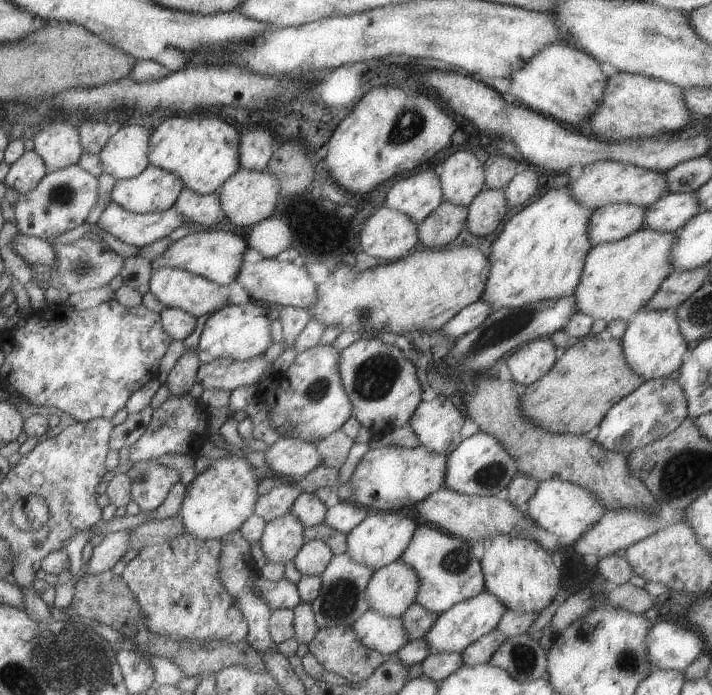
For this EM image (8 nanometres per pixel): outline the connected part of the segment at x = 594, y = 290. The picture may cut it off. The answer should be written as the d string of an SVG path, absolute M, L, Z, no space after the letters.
M646 227L619 241L594 245L587 254L585 267L574 291L577 310L594 320L629 321L660 288L673 271L669 252L675 241L674 233L663 233Z

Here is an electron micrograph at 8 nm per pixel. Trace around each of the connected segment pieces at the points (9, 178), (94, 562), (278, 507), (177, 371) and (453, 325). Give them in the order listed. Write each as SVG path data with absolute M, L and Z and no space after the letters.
M35 150L26 151L15 163L10 165L3 182L7 187L17 190L20 195L26 194L34 190L48 172L51 170Z
M128 531L107 533L105 539L93 548L89 562L86 563L86 574L99 575L110 571L129 549Z
M297 480L291 482L288 486L282 486L282 488L274 487L268 494L258 497L255 512L266 522L284 516L290 512L300 493L301 490L297 486Z
M186 351L179 358L177 364L170 371L165 385L170 394L184 395L196 384L198 369L202 362L196 351Z
M476 301L462 308L437 334L444 335L447 339L457 339L482 324L490 313L491 308L487 302Z

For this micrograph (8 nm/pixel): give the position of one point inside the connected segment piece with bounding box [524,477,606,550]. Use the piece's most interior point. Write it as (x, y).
(565, 509)

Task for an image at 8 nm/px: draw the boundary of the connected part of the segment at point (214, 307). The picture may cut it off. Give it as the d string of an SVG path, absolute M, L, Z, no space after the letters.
M160 267L151 271L150 291L164 307L179 308L196 318L208 316L229 304L230 286L219 285L197 274L172 267Z

